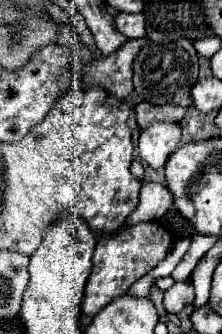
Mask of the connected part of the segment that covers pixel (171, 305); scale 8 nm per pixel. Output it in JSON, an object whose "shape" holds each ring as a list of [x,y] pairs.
{"shape":[[[175,282],[171,288],[165,290],[163,306],[169,314],[181,312],[185,306],[191,306],[195,300],[195,290],[191,282]]]}

